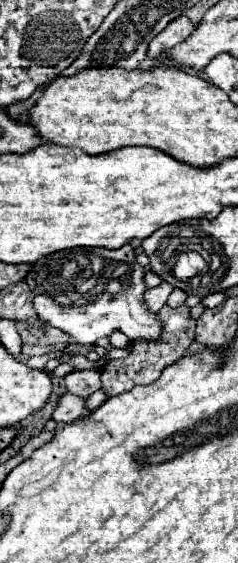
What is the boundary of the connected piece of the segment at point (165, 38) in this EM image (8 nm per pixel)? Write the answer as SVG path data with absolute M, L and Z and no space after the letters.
M187 16L175 18L173 22L169 22L169 26L167 26L163 32L159 32L159 36L157 36L155 40L151 40L147 58L149 58L149 60L159 60L159 58L163 58L161 54L165 54L167 50L171 50L171 48L177 46L179 42L187 40L187 38L191 36L193 28L195 28L195 26L191 24L191 20L189 20Z

